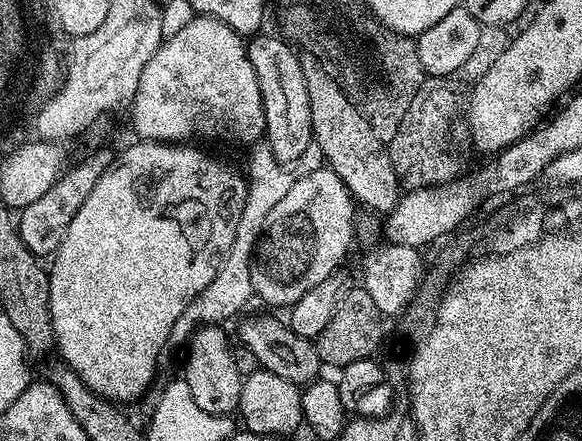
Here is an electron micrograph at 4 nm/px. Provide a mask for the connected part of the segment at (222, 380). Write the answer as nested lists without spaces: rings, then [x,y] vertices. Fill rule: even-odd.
[[[202,325],[189,338],[187,342],[189,354],[185,357],[183,380],[185,380],[187,387],[191,391],[191,399],[195,399],[195,403],[199,403],[199,407],[203,407],[203,411],[211,411],[211,415],[227,417],[238,412],[237,404],[241,398],[241,382],[243,378],[239,367],[235,367],[234,346],[229,345],[229,337],[223,330],[224,328],[221,325]]]

